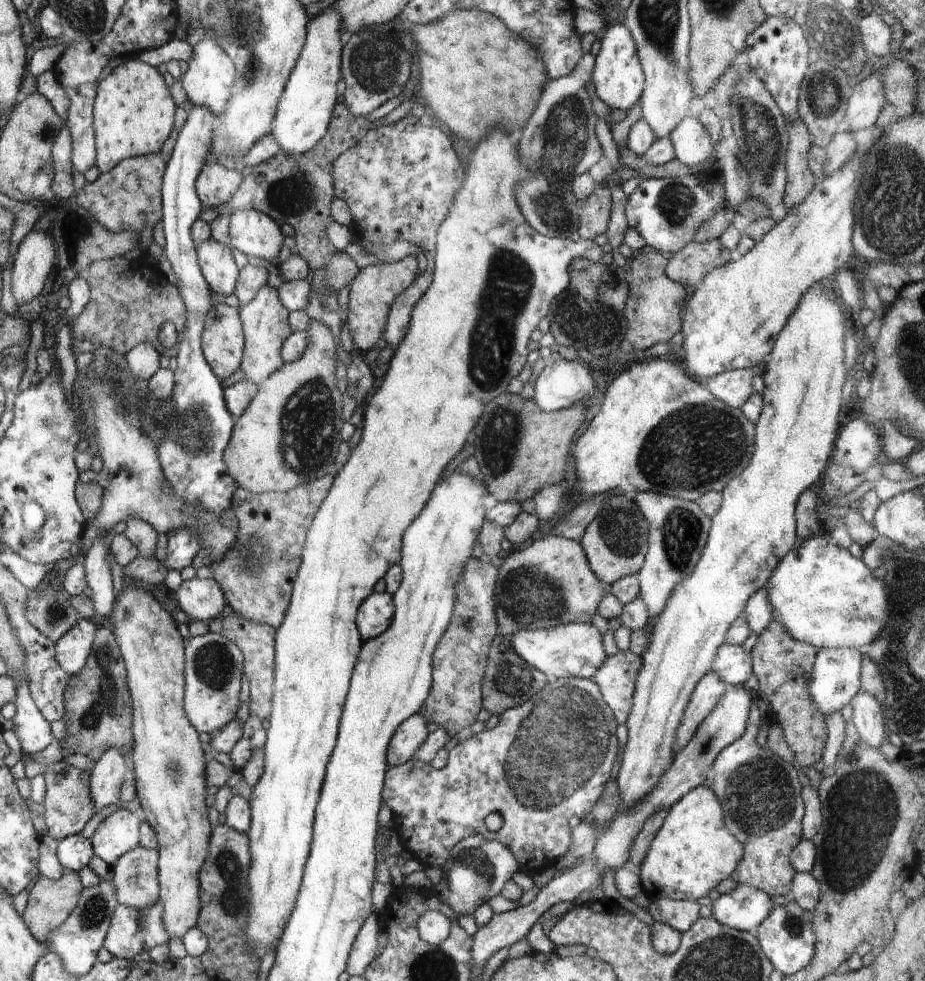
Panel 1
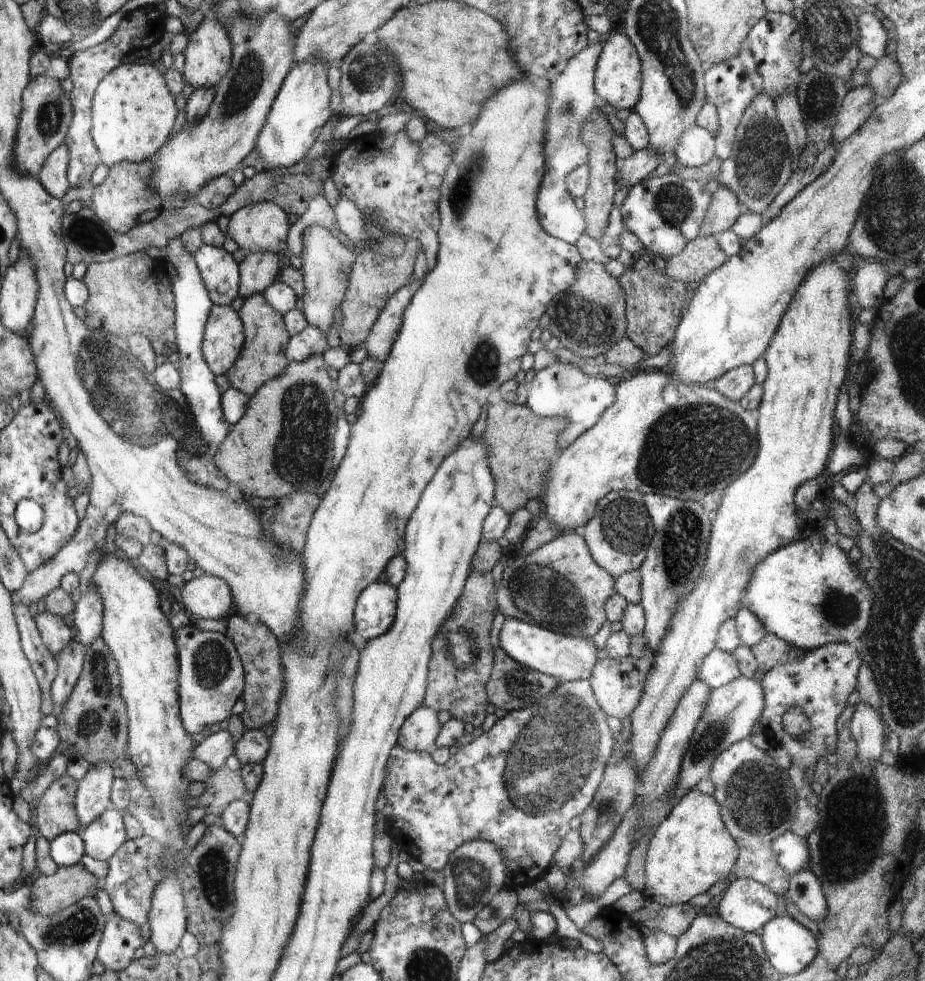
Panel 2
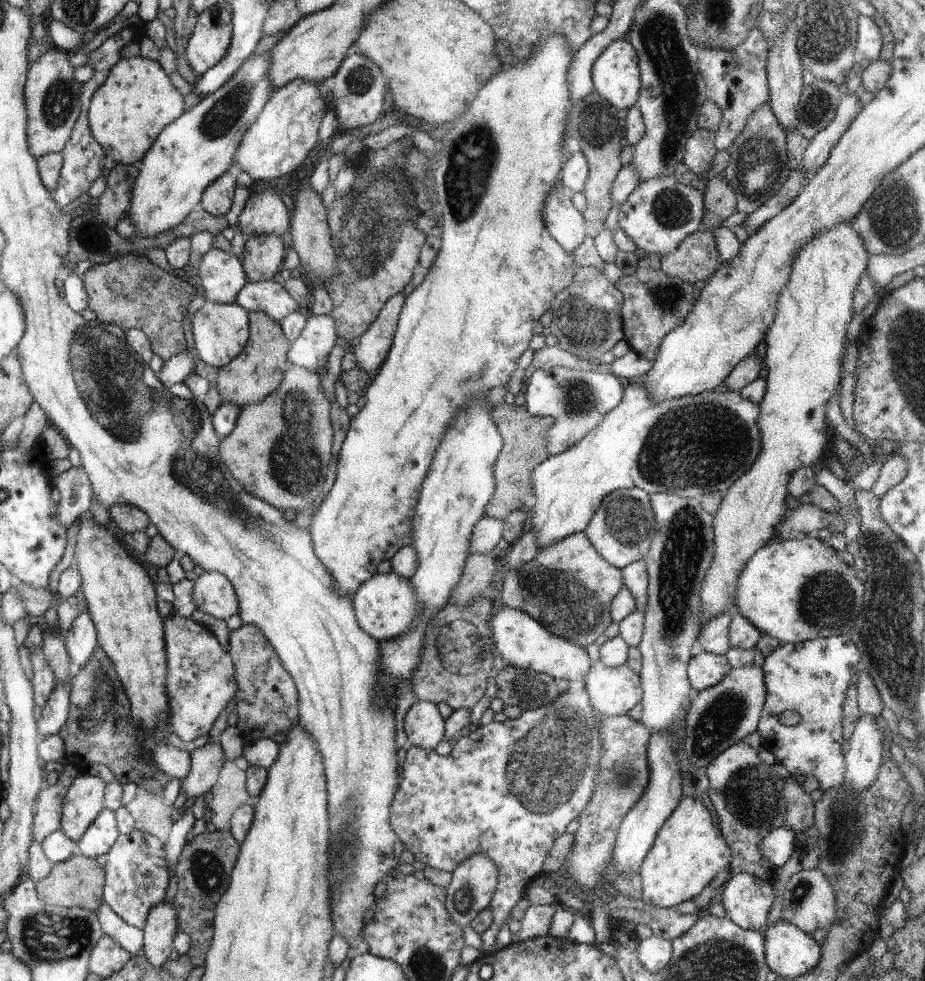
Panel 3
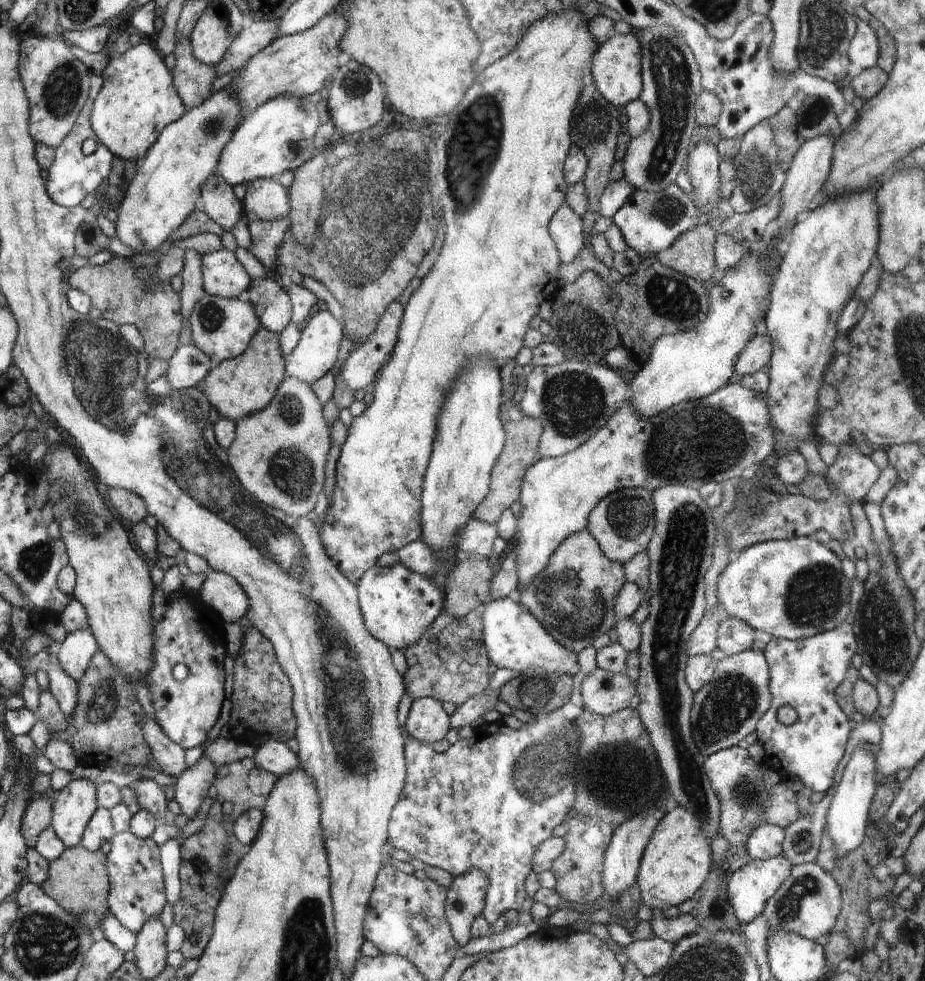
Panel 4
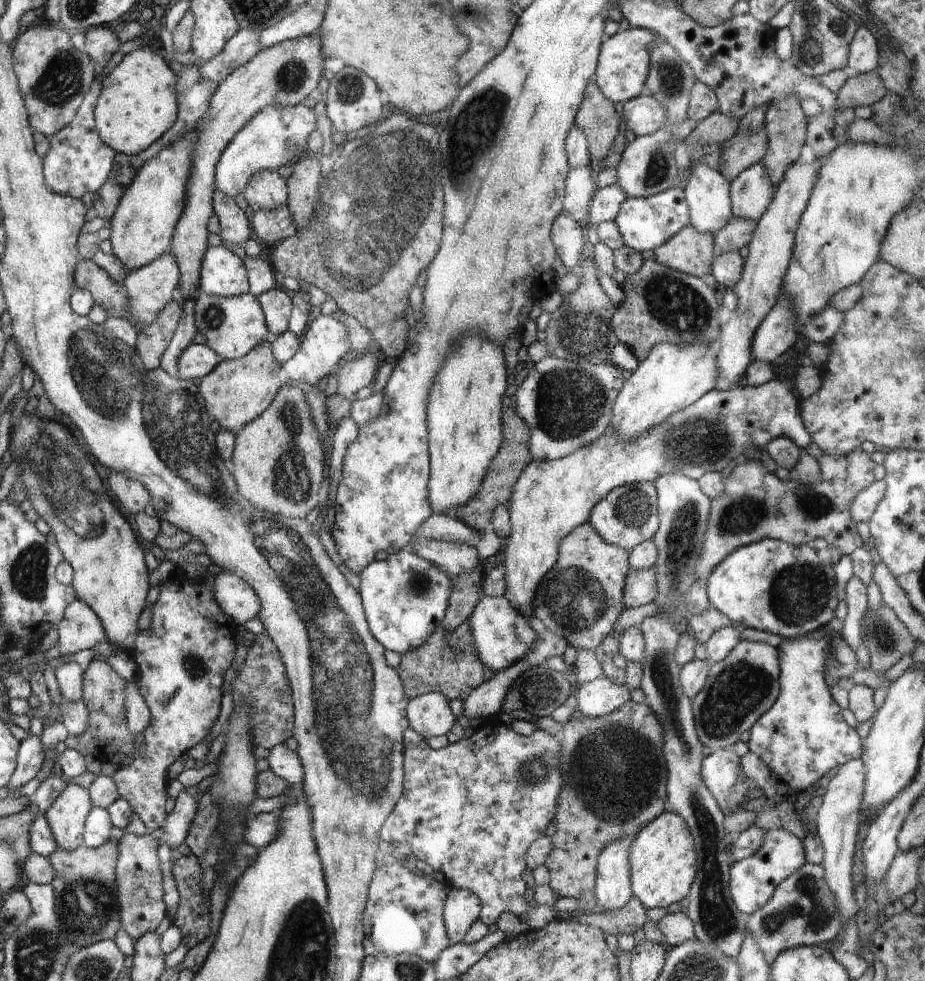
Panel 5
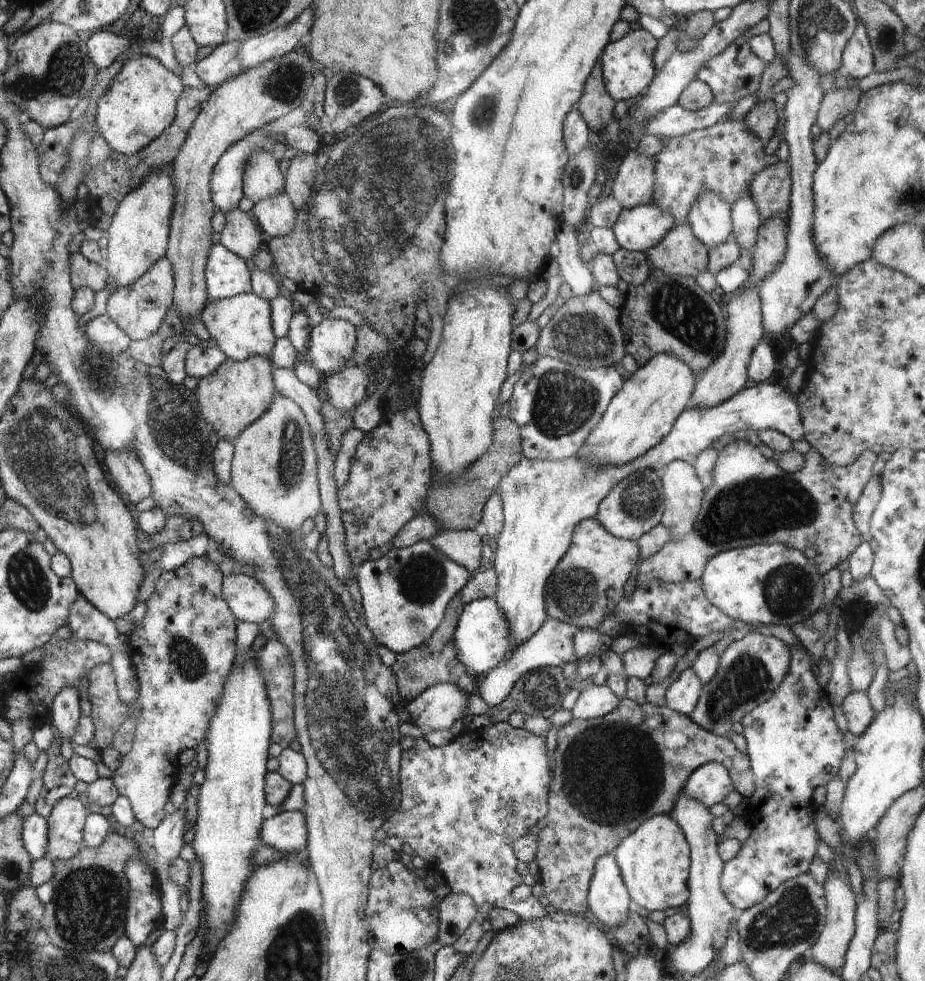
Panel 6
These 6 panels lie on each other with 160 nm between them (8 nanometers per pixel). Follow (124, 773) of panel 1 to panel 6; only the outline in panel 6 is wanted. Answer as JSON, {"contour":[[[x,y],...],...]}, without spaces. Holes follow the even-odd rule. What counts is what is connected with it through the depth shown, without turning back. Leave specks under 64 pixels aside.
{"contour":[[[73,793],[62,798],[54,806],[47,823],[50,837],[46,857],[54,860],[69,860],[76,857],[82,849],[82,828],[84,827],[86,808]]]}

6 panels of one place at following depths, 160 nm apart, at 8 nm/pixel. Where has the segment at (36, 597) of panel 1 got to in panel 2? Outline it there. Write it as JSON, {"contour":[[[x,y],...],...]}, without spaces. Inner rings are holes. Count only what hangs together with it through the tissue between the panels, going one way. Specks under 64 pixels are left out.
{"contour":[[[44,609],[35,616],[35,621],[43,643],[54,656],[63,652],[66,646],[76,638],[70,620],[53,612]]]}

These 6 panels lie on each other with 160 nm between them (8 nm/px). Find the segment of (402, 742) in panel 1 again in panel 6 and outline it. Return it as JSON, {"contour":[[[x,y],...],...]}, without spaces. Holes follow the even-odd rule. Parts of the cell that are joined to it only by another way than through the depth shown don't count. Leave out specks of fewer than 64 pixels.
{"contour":[[[438,682],[428,687],[424,693],[412,698],[403,708],[410,713],[412,717],[410,722],[415,723],[422,732],[449,730],[454,722],[463,718],[469,706],[468,697],[468,694],[464,694],[464,690],[460,690],[460,686],[452,682]]]}

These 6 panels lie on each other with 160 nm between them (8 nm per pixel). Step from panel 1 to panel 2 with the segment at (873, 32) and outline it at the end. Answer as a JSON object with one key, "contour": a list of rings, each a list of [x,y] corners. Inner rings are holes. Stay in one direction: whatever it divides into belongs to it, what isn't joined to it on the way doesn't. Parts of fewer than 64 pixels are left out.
{"contour":[[[861,12],[857,17],[857,25],[861,54],[868,54],[876,59],[886,54],[888,35],[882,21],[870,12]]]}

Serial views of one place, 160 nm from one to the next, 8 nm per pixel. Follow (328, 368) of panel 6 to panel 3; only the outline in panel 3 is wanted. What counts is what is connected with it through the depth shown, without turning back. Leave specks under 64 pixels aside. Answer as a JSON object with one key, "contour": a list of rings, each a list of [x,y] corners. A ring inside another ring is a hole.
{"contour":[[[313,315],[290,343],[288,358],[293,365],[318,372],[325,369],[337,337],[336,323],[331,315]]]}

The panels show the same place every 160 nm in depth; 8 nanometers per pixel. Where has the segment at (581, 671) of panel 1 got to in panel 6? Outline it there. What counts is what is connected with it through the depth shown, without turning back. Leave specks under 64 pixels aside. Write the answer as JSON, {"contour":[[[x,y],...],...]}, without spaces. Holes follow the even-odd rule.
{"contour":[[[482,598],[465,604],[458,618],[453,643],[456,646],[456,658],[466,666],[469,673],[474,673],[480,678],[508,659],[512,652],[510,630],[502,610],[494,599]]]}

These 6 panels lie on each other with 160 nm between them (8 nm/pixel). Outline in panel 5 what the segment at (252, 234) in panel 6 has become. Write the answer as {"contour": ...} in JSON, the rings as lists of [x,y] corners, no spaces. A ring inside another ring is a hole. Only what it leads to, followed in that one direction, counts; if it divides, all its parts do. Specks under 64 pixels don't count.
{"contour":[[[215,189],[213,212],[221,226],[221,240],[224,240],[226,244],[232,244],[232,246],[234,244],[244,246],[246,240],[250,238],[251,222],[248,222],[246,214],[238,208],[234,197]]]}

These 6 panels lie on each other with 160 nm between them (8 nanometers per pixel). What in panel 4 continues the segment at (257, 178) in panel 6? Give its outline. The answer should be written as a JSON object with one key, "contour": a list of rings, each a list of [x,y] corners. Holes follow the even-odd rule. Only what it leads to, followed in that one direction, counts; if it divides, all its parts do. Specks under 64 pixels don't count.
{"contour":[[[272,179],[251,182],[244,197],[244,212],[248,224],[289,216],[290,205],[286,190]]]}

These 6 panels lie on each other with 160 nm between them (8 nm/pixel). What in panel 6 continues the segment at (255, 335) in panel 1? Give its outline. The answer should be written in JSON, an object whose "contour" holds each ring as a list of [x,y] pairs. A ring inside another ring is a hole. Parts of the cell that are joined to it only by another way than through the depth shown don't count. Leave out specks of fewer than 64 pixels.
{"contour":[[[262,356],[244,361],[227,358],[216,373],[200,379],[194,390],[199,412],[220,439],[233,442],[242,430],[259,421],[260,416],[268,410],[274,396],[272,369],[271,360]]]}

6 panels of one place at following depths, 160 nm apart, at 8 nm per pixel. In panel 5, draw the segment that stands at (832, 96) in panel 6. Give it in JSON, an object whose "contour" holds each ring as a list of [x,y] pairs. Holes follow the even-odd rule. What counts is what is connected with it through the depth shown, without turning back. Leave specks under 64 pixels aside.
{"contour":[[[875,71],[866,74],[851,73],[848,80],[837,92],[836,109],[858,108],[858,106],[877,105],[886,96],[884,82]]]}

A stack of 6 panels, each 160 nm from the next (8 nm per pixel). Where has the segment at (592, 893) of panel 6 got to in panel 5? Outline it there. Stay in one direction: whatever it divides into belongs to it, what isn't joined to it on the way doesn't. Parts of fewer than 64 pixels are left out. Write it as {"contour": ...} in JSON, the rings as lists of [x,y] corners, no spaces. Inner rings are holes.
{"contour":[[[632,836],[615,840],[598,855],[594,892],[596,904],[605,911],[616,910],[633,897],[629,848],[634,839]]]}

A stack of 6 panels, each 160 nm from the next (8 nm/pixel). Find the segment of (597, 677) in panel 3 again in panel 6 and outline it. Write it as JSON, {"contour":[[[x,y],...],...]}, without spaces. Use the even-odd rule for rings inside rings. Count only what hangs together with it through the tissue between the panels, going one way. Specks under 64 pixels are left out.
{"contour":[[[590,684],[580,692],[580,696],[571,710],[572,718],[574,720],[601,718],[614,710],[619,703],[620,699],[606,684],[602,684],[602,686]]]}

